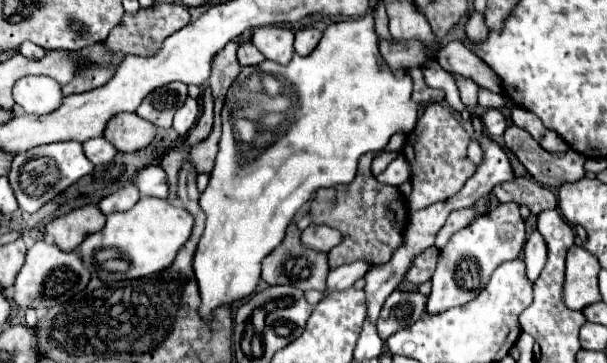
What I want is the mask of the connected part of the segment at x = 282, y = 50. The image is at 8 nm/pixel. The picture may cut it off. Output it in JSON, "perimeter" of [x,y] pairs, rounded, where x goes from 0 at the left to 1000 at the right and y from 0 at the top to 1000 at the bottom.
{"perimeter":[[[458,72],[422,77],[415,94],[415,121],[442,160],[458,176],[474,176],[484,149],[484,88]]]}

